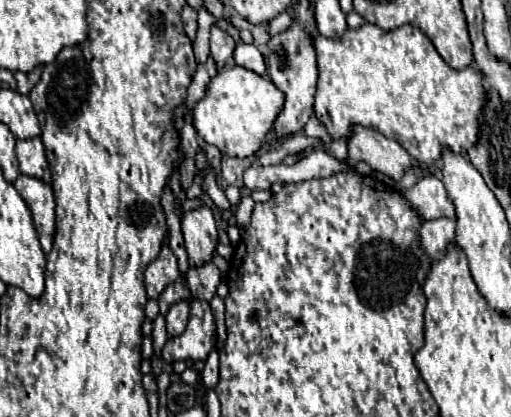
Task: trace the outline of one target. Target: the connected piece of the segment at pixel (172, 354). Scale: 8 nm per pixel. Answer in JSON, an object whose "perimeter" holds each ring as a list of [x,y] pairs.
{"perimeter":[[[193,300],[185,332],[181,336],[173,336],[167,340],[163,348],[163,360],[165,362],[207,360],[209,352],[213,350],[213,340],[211,340],[213,334],[215,334],[215,320],[209,302]]]}

